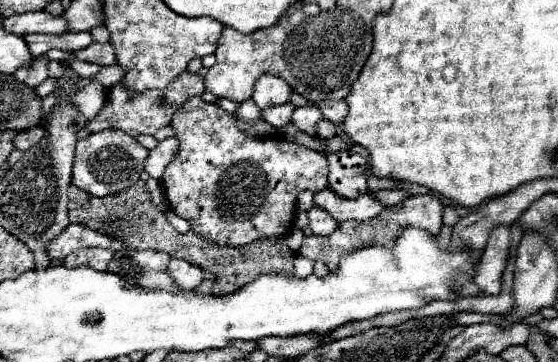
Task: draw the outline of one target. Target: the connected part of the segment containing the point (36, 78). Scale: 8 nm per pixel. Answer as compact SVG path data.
M37 58L37 60L33 62L33 66L31 66L31 70L29 70L29 76L27 76L27 80L25 80L25 84L27 84L29 88L35 88L37 84L41 84L41 82L49 76L49 72L47 72L47 62L49 62L49 60L45 60L45 58Z

